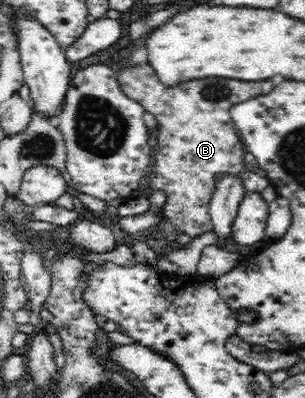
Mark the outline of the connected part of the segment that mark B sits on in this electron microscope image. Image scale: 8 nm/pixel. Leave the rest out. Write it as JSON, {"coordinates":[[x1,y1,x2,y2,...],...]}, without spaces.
{"coordinates":[[148,63,132,65,128,69,117,72,117,80,120,89,130,99,136,100,146,113,152,113,157,119,158,144,154,149,154,167,152,175,148,178,148,187,152,191,165,191,166,203,163,208,163,218,158,223,159,235,166,241,176,241,178,234,187,233,188,237,200,236,213,229,209,214,210,201,214,195,215,180,218,175,241,175,244,172,245,147,241,137,230,117,230,109,242,101,248,101,256,95,264,95,272,91,272,81,236,81,236,79,224,79,224,77,208,77,208,79,192,79,184,81,176,87,166,87,156,77,152,67]]}

